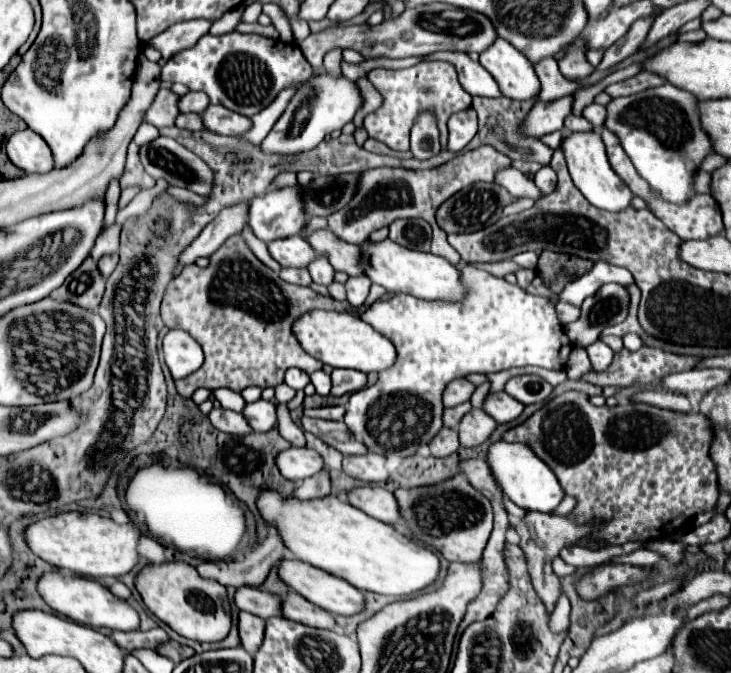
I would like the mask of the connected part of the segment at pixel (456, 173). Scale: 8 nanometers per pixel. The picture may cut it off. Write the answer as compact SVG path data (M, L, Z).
M480 145L472 151L464 151L464 153L456 155L452 161L448 161L436 169L428 169L428 171L408 171L408 169L392 169L392 167L362 171L356 195L344 209L340 209L328 217L328 229L332 233L336 233L340 239L360 245L370 237L372 231L390 225L394 219L420 217L420 219L426 219L434 229L432 253L438 257L444 257L452 265L458 265L458 261L460 261L458 251L454 247L450 247L450 243L446 241L446 233L436 223L438 205L442 205L456 191L460 191L476 181L492 181L494 175L500 169L510 167L510 163L512 161L506 155L502 155L500 151L496 151L492 145Z

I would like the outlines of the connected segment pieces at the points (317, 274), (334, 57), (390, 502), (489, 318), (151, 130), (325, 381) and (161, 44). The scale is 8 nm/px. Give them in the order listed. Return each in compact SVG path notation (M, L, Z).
M316 257L310 265L308 265L308 271L314 279L314 283L318 285L330 285L334 281L334 269L332 265L326 261L326 257Z
M332 49L326 53L324 57L324 69L334 73L334 75L340 75L340 61L342 61L342 49Z
M354 487L352 491L348 491L348 503L382 523L392 525L400 521L398 503L394 501L394 495L384 487Z
M466 265L460 273L466 297L462 301L424 301L412 295L396 295L390 301L374 303L362 319L372 325L378 333L390 339L396 347L396 363L378 373L378 381L368 387L352 393L344 423L362 441L370 451L378 455L398 455L410 457L418 451L420 445L428 443L442 427L442 391L448 381L466 377L468 373L496 373L510 367L546 367L546 369L564 369L572 343L568 341L562 323L556 317L558 297L550 303L546 297L536 297L522 291L518 285L508 283L506 279L494 277L486 271L480 271L472 265Z
M142 123L140 129L138 129L138 133L134 135L134 143L136 143L136 145L144 145L144 143L154 141L158 135L160 135L160 133L158 133L158 129L156 129L152 123Z
M316 371L314 375L310 375L312 385L316 387L318 395L328 395L330 393L330 375L326 375L324 371Z
M198 19L198 21L184 21L184 23L176 23L170 29L166 29L164 33L156 35L150 43L158 49L158 51L168 51L168 59L184 49L188 49L190 45L196 45L196 41L206 35L206 31L210 29L210 21Z

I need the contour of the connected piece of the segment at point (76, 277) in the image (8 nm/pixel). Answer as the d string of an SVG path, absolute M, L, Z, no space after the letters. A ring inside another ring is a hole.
M88 257L64 281L64 285L60 285L56 291L52 291L52 297L96 311L102 301L102 295L104 295L104 285L106 285L106 279L100 275L98 261L92 261L92 257Z

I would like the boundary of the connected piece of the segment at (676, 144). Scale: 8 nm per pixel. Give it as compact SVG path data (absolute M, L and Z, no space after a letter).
M670 83L630 97L616 97L606 105L604 127L612 131L636 171L670 203L684 203L694 195L692 179L702 159L712 153L710 139L700 127L696 99Z

